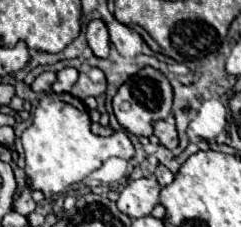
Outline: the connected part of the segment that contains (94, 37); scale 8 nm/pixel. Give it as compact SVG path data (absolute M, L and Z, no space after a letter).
M91 21L87 25L87 43L97 57L101 59L109 57L109 33L103 21Z

